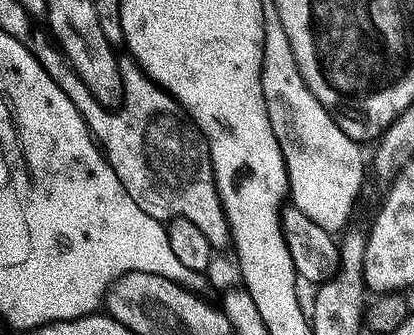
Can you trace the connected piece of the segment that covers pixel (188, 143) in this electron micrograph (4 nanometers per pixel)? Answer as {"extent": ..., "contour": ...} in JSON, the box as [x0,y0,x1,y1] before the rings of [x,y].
{"extent":[83,85,233,256],"contour":[[[127,85],[124,89],[125,99],[118,107],[104,107],[92,97],[86,98],[86,103],[83,103],[85,124],[89,126],[94,140],[104,151],[111,169],[115,169],[119,181],[123,181],[123,189],[131,193],[131,201],[135,201],[135,205],[139,205],[139,209],[143,209],[147,217],[155,217],[162,221],[171,219],[192,221],[205,234],[207,241],[211,241],[218,256],[225,255],[228,251],[230,254],[233,234],[221,204],[209,142],[179,100],[174,99],[162,87],[148,86]]]}

